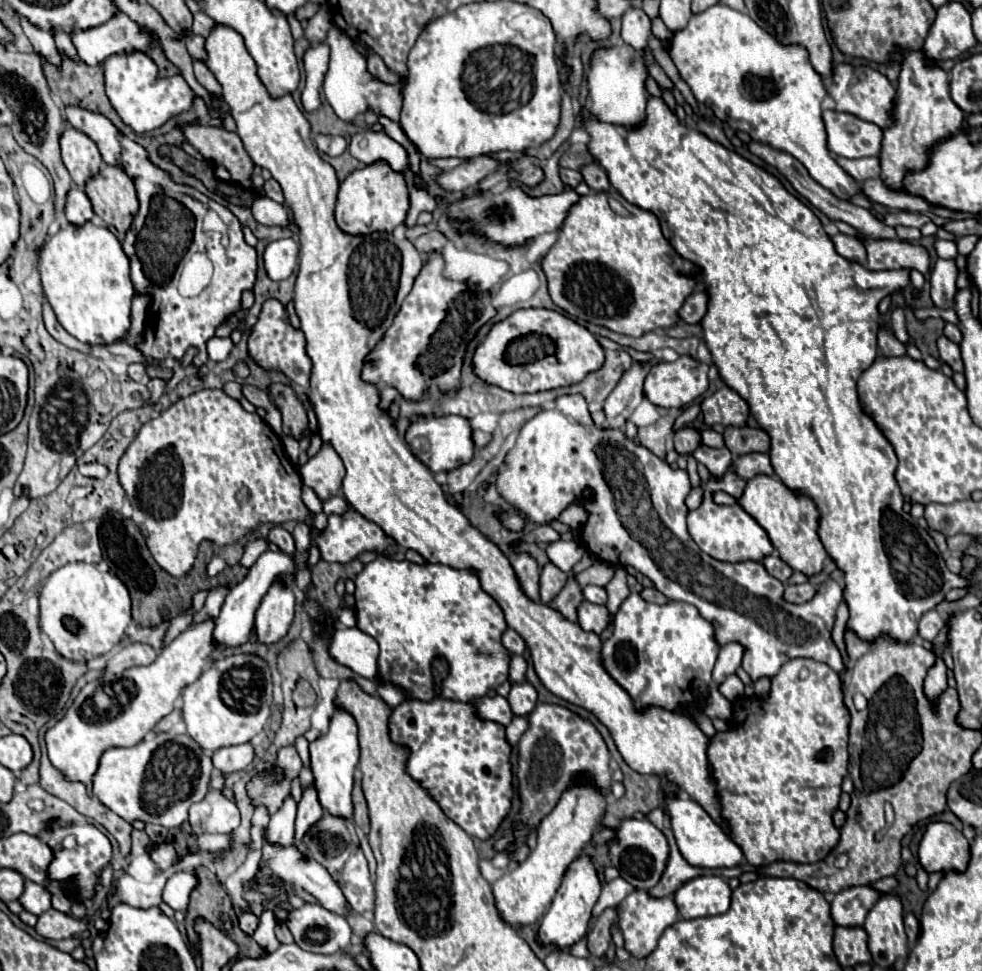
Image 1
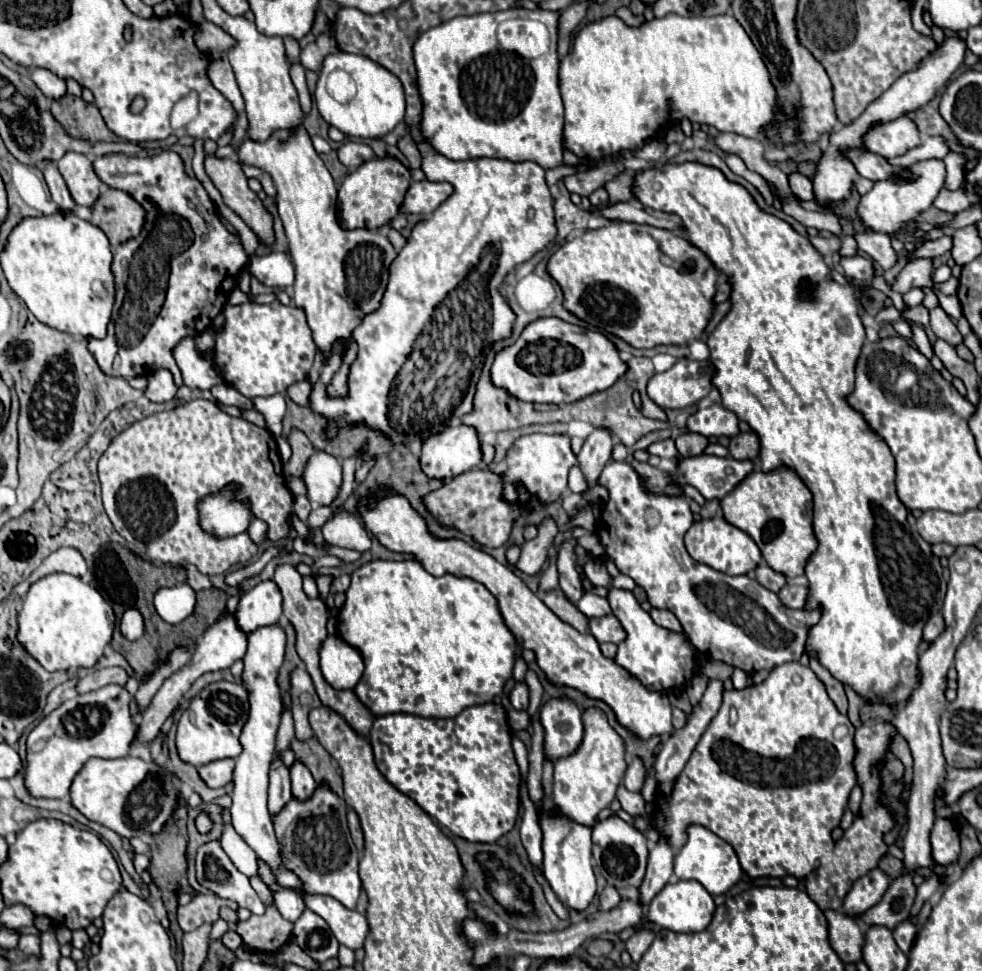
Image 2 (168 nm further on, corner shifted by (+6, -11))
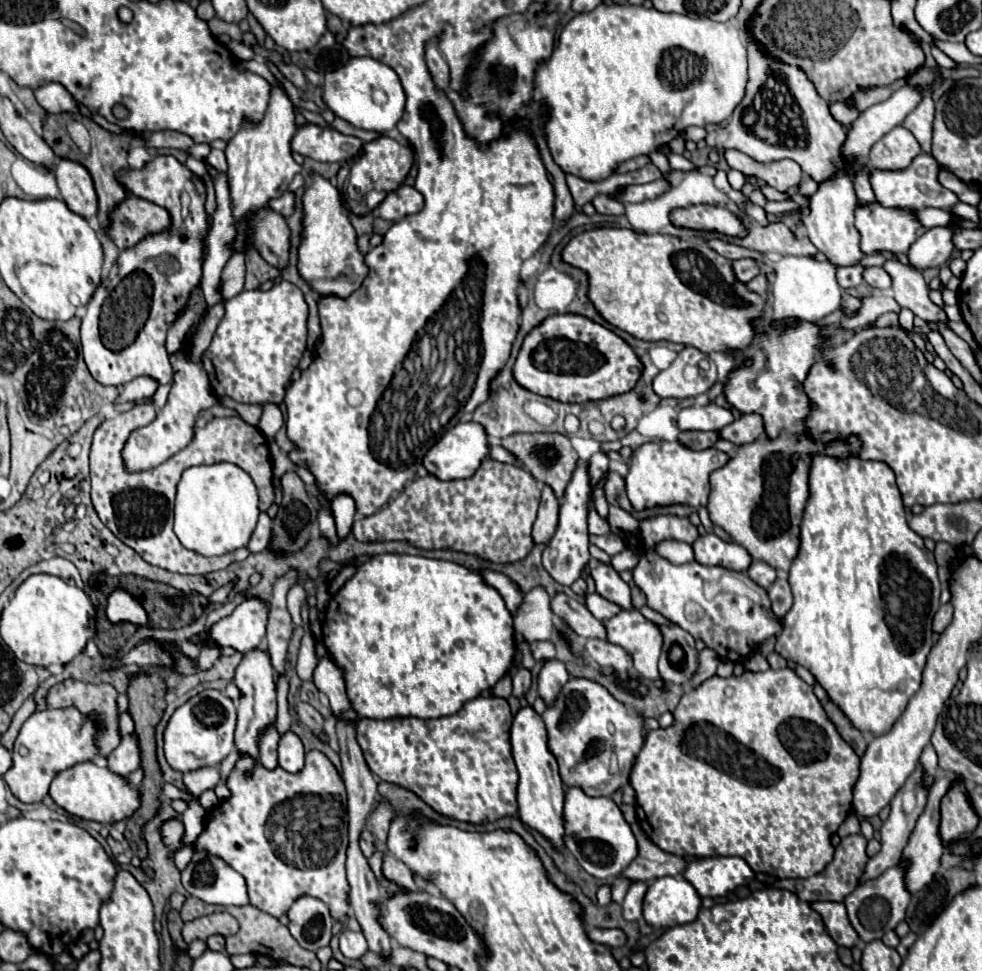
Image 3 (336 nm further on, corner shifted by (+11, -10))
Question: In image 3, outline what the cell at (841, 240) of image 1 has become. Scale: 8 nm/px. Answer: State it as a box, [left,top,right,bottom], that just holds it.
[864,267,892,291]

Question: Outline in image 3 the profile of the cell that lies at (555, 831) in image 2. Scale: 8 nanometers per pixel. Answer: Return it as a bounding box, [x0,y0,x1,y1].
[510,707,564,849]

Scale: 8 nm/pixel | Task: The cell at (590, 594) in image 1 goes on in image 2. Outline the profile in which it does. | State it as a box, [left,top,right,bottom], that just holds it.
[577,592,611,618]

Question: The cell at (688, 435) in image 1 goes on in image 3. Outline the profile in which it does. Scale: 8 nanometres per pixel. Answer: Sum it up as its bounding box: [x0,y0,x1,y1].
[678,431,720,449]

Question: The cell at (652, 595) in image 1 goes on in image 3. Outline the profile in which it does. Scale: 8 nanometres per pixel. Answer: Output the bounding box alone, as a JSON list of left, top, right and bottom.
[658,625,698,687]

